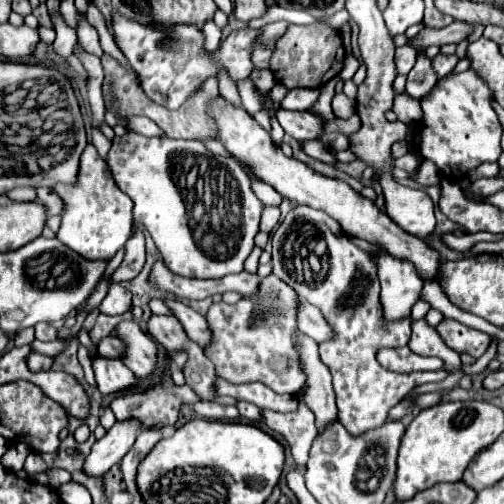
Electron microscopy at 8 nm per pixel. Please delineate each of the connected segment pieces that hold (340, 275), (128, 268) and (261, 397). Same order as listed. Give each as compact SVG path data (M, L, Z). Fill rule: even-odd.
M295 205L271 235L273 269L285 279L301 299L313 303L329 319L337 337L319 345L319 357L333 375L333 389L337 395L337 409L341 425L359 435L387 421L389 409L403 401L417 385L439 383L449 373L445 369L425 373L393 373L377 363L377 351L382 347L400 347L411 337L411 321L385 321L379 301L377 271L369 263L363 249L355 247L341 235L335 219L323 211Z
M137 231L125 245L127 253L125 253L125 259L123 263L119 265L119 269L111 275L109 279L109 285L113 283L121 283L121 281L129 281L133 277L139 275L139 271L143 269L145 265L145 241L143 241L143 233Z
M217 379L217 393L231 395L241 401L249 401L249 403L257 405L259 409L271 409L271 411L279 411L279 413L293 411L293 407L297 407L297 397L279 395L279 393L271 391L269 387L265 387L263 383L231 385L225 379Z

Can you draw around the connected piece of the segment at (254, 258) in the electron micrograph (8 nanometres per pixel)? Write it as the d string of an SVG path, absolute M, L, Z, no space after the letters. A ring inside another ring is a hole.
M258 246L253 248L253 251L244 263L244 270L251 274L256 274L259 266L259 258L262 254L262 249Z

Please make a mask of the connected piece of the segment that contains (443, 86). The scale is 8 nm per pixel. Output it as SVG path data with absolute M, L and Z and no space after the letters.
M465 71L459 75L443 77L437 87L421 99L423 123L421 131L421 155L431 159L443 177L459 183L467 173L485 161L497 161L501 155L501 125L497 113L491 107L491 91L473 75Z

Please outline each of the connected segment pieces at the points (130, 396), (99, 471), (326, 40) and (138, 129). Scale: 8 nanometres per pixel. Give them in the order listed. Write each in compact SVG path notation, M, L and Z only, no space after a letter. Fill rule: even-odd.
M169 367L163 373L163 383L149 391L125 393L111 403L111 411L117 421L135 419L143 429L165 429L175 425L181 403L195 403L197 397L191 389L177 389L171 381Z
M115 423L115 427L107 431L103 439L95 441L83 463L83 473L87 477L105 477L105 473L125 457L129 447L133 447L137 433L137 423Z
M291 25L285 37L277 41L277 49L271 57L271 71L275 79L285 87L305 87L305 89L319 89L329 79L337 77L345 59L345 47L341 41L341 33L323 25Z
M129 117L129 129L135 131L135 133L141 133L141 135L149 135L149 137L159 137L159 135L165 135L151 119L147 117Z

